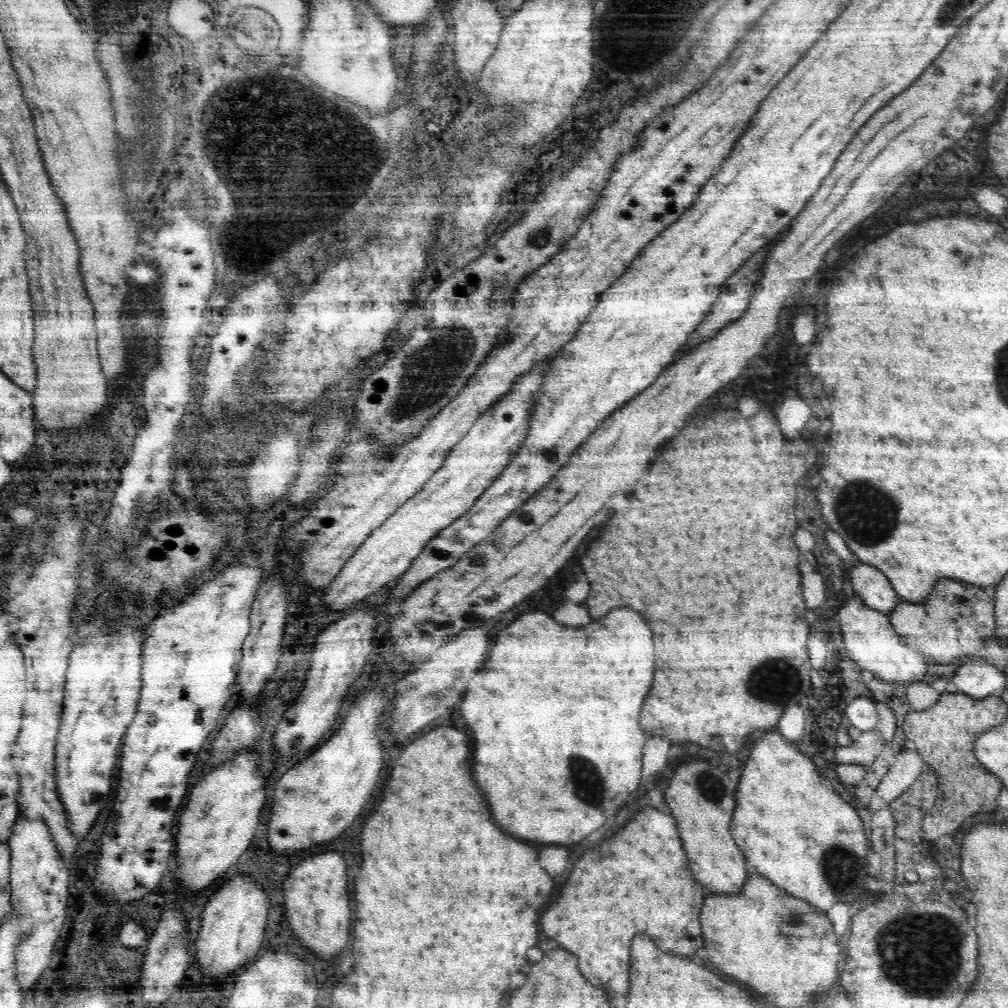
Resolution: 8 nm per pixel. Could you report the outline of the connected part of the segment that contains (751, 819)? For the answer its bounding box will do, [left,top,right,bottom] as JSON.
[730,732,870,914]

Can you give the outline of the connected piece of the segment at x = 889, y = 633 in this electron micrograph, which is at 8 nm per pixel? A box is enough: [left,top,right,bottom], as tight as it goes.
[838,595,928,688]

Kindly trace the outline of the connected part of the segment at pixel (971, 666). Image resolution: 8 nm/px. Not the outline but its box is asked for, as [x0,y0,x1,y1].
[953,653,1006,698]

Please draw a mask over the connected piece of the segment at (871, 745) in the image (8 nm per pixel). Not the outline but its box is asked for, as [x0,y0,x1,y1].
[835,728,887,766]

